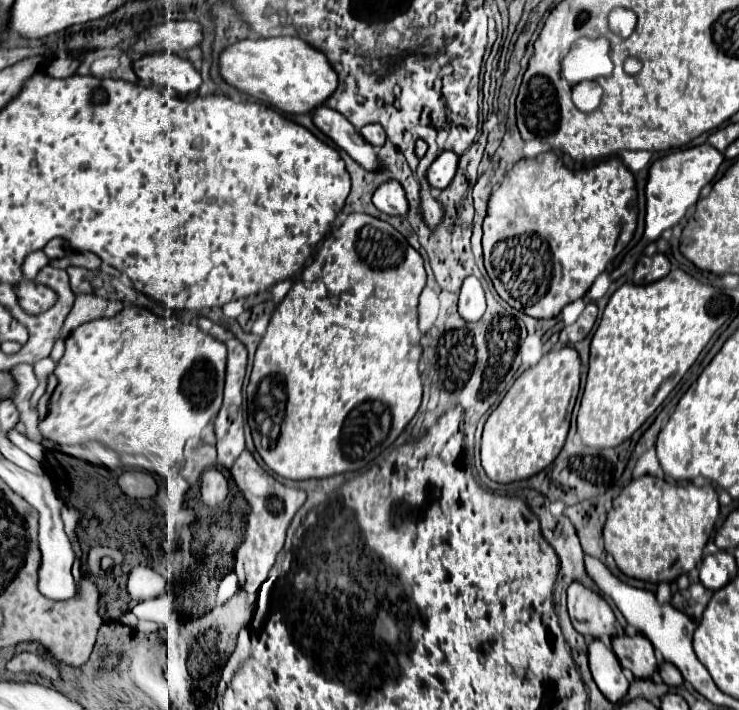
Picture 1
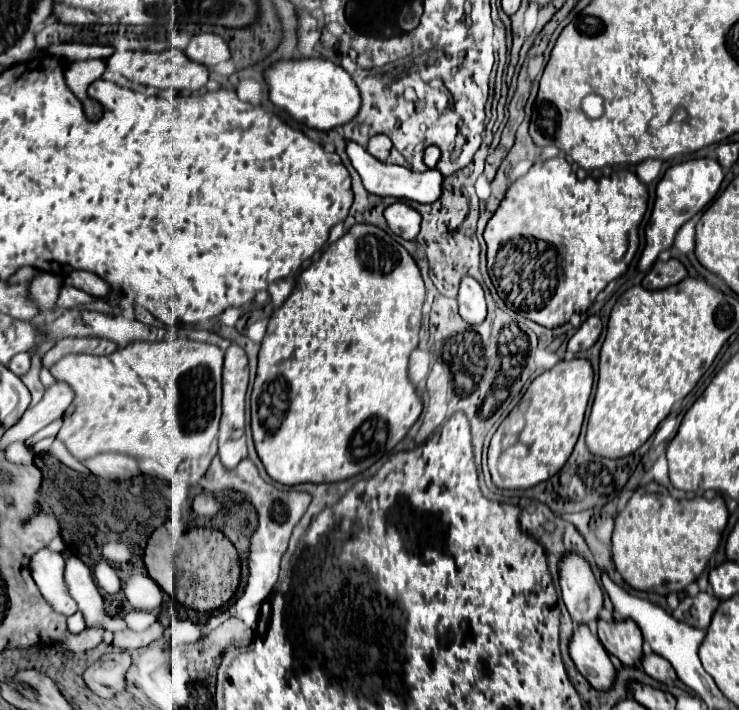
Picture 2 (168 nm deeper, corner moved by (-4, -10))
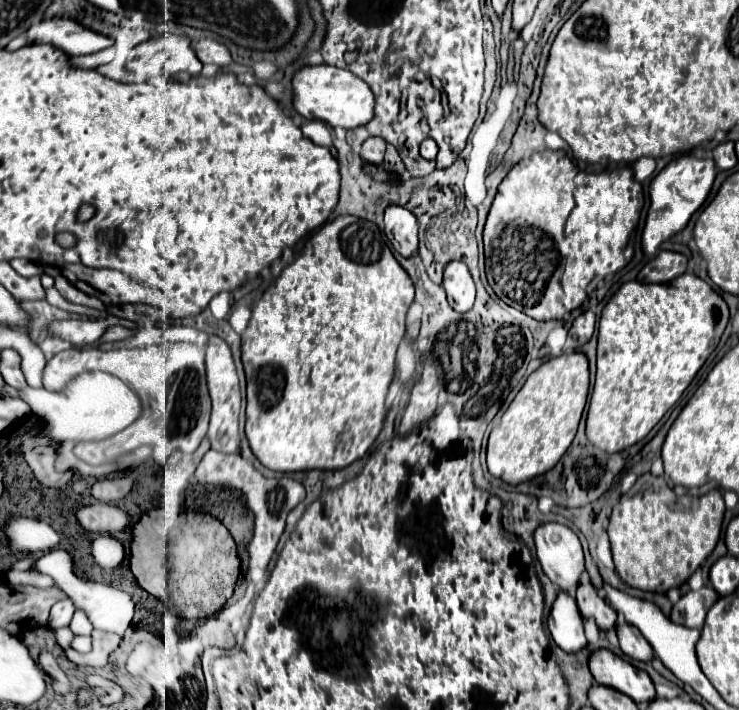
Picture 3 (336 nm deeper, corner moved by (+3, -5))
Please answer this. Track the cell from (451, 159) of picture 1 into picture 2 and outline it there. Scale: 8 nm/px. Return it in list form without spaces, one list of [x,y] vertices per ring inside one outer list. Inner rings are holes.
[[[348,142],[346,152],[348,152],[350,160],[352,160],[352,166],[360,174],[364,188],[370,194],[376,194],[376,196],[394,196],[394,198],[408,198],[408,200],[414,200],[414,202],[420,202],[420,204],[432,204],[434,200],[440,198],[442,174],[438,170],[426,170],[426,172],[420,174],[420,172],[414,172],[410,168],[404,168],[404,166],[378,162],[374,156],[370,156],[366,152],[366,148],[362,148],[356,142]]]

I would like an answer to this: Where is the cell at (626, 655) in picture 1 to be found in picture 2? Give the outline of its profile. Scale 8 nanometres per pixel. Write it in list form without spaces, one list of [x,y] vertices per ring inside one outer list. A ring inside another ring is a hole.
[[[598,618],[598,638],[602,646],[626,666],[634,666],[634,662],[642,658],[642,634],[634,620],[606,622]]]

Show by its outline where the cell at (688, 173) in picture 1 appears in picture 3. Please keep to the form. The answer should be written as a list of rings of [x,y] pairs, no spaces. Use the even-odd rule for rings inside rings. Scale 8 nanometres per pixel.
[[[683,155],[673,159],[663,171],[657,173],[657,177],[649,185],[651,205],[647,211],[647,221],[641,237],[641,247],[647,257],[651,257],[663,241],[667,241],[671,235],[679,233],[687,225],[691,215],[705,203],[713,179],[715,179],[713,159],[699,159],[693,155]]]

